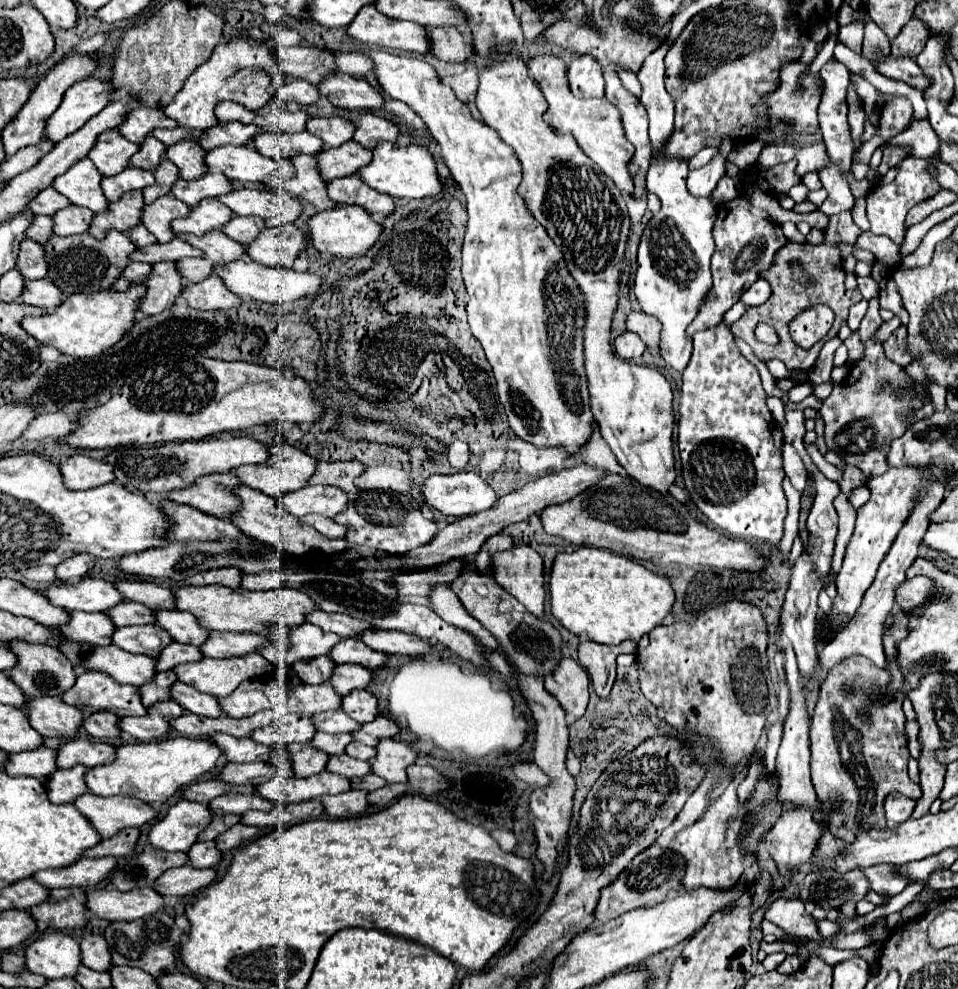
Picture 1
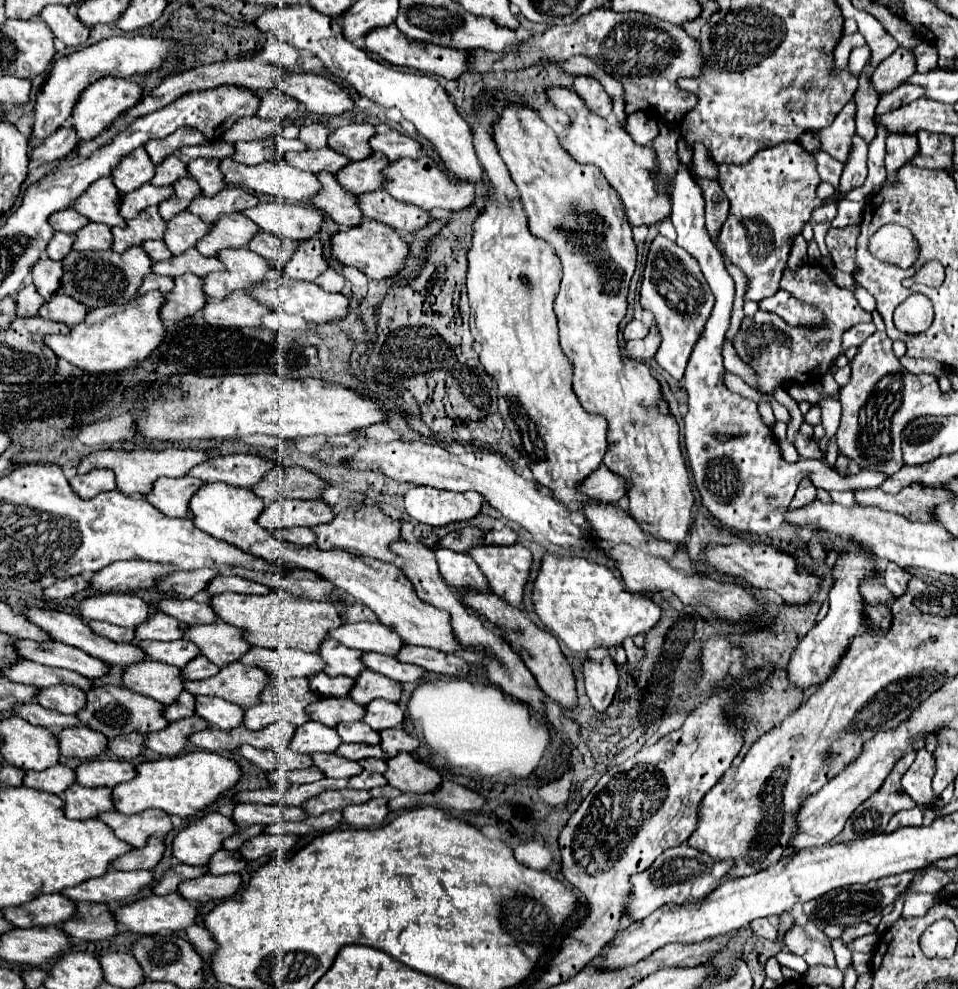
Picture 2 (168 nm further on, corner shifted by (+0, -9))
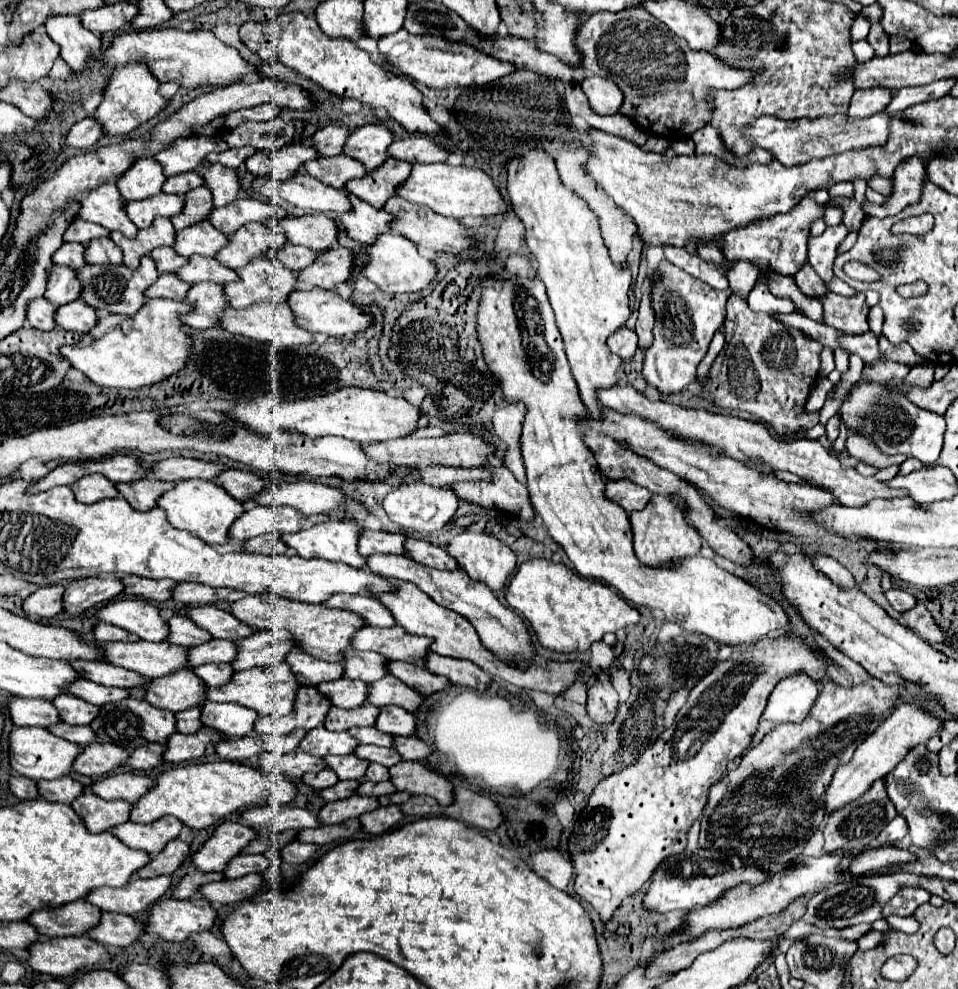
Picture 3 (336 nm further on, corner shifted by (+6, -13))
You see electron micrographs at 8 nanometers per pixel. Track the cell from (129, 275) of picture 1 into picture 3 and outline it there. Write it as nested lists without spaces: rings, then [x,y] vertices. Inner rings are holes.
[[[161,274],[155,284],[151,284],[145,290],[147,298],[173,298],[173,300],[183,300],[187,294],[189,284],[181,282],[175,274]]]

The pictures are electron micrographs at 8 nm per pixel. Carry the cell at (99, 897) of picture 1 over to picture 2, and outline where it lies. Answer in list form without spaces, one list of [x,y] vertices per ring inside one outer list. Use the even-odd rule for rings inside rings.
[[[181,894],[149,896],[133,904],[125,904],[115,912],[117,922],[139,934],[157,934],[161,930],[181,932],[195,924],[199,908]]]

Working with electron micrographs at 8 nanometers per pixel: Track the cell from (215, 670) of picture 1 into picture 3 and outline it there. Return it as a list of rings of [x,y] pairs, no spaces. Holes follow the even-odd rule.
[[[285,664],[285,668],[251,668],[243,672],[235,672],[231,676],[231,682],[227,686],[219,688],[207,688],[207,700],[211,702],[237,702],[245,708],[255,710],[259,716],[285,716],[293,710],[293,700],[295,700],[295,690],[299,688],[299,682],[295,680],[293,672]]]

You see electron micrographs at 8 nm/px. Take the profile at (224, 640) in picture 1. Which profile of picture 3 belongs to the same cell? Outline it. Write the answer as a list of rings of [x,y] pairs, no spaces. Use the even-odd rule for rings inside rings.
[[[295,650],[295,660],[287,660],[291,668],[295,668],[297,678],[303,678],[303,686],[317,686],[327,680],[339,680],[343,674],[341,664],[331,664],[331,662],[319,662],[317,658],[311,658],[299,650]]]

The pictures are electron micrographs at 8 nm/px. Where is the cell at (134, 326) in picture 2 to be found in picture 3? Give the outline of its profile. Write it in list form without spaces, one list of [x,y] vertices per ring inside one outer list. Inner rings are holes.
[[[153,298],[143,304],[135,316],[109,314],[99,318],[97,324],[81,336],[77,344],[61,346],[59,352],[81,370],[91,382],[107,388],[141,388],[151,386],[175,374],[187,364],[191,340],[183,332],[179,314],[189,312],[191,306],[177,300]]]

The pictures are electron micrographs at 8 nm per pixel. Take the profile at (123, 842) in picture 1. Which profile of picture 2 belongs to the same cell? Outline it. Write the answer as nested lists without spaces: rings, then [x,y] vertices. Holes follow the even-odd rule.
[[[149,838],[145,848],[133,848],[129,854],[125,854],[125,858],[117,858],[117,862],[113,862],[113,866],[117,870],[153,870],[165,852],[165,842],[163,838]]]

